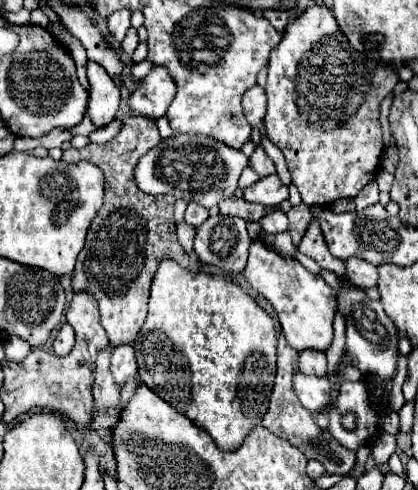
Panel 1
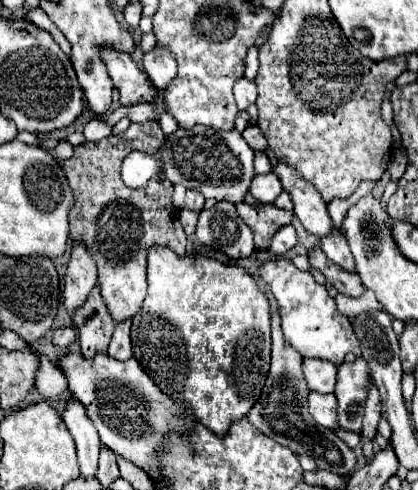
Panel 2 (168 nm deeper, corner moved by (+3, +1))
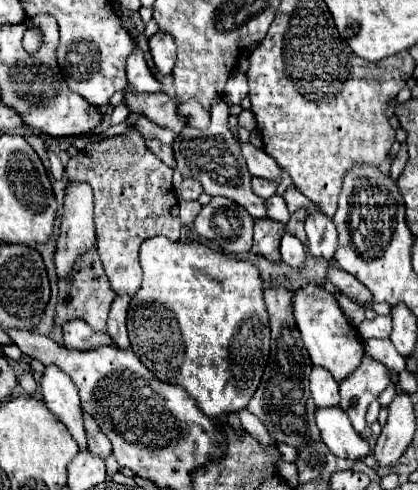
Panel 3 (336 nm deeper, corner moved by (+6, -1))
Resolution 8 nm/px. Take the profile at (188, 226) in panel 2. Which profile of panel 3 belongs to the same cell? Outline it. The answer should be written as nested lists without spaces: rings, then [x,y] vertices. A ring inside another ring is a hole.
[[[180,200],[180,220],[182,220],[182,224],[186,224],[186,226],[190,226],[192,222],[194,222],[194,218],[196,218],[196,214],[200,212],[200,202],[198,200],[194,200],[194,202],[186,202],[186,200]]]

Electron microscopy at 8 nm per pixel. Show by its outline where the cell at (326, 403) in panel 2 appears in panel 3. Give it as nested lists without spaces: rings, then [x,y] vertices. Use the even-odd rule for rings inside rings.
[[[342,408],[316,410],[316,422],[326,446],[348,460],[362,460],[370,456],[370,444],[364,436],[356,434]]]

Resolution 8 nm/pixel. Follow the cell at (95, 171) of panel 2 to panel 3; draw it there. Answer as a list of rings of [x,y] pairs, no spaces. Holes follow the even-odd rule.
[[[128,130],[124,134],[110,136],[102,142],[94,142],[88,148],[80,150],[74,158],[68,160],[66,176],[70,182],[88,182],[94,190],[94,222],[96,222],[98,254],[114,286],[114,292],[116,294],[136,294],[142,282],[142,268],[138,262],[140,244],[146,238],[158,236],[158,234],[166,234],[174,242],[180,238],[178,198],[172,188],[172,170],[144,146],[144,138],[136,130]]]

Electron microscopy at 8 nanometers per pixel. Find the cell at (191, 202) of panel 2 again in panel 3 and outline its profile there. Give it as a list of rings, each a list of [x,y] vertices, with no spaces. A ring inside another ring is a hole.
[[[184,178],[180,184],[180,198],[182,200],[198,200],[202,194],[202,184],[194,178]]]

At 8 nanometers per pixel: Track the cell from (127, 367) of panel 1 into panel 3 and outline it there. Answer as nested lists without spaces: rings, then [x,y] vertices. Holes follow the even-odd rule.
[[[116,296],[110,308],[110,316],[108,316],[108,334],[116,340],[118,348],[128,350],[130,348],[130,340],[128,340],[128,332],[126,332],[126,310],[130,304],[130,296]]]

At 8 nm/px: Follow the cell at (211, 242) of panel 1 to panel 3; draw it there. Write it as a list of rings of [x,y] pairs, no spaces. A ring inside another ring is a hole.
[[[214,196],[194,220],[196,232],[228,254],[250,252],[252,226],[254,218],[242,206],[222,196]]]

